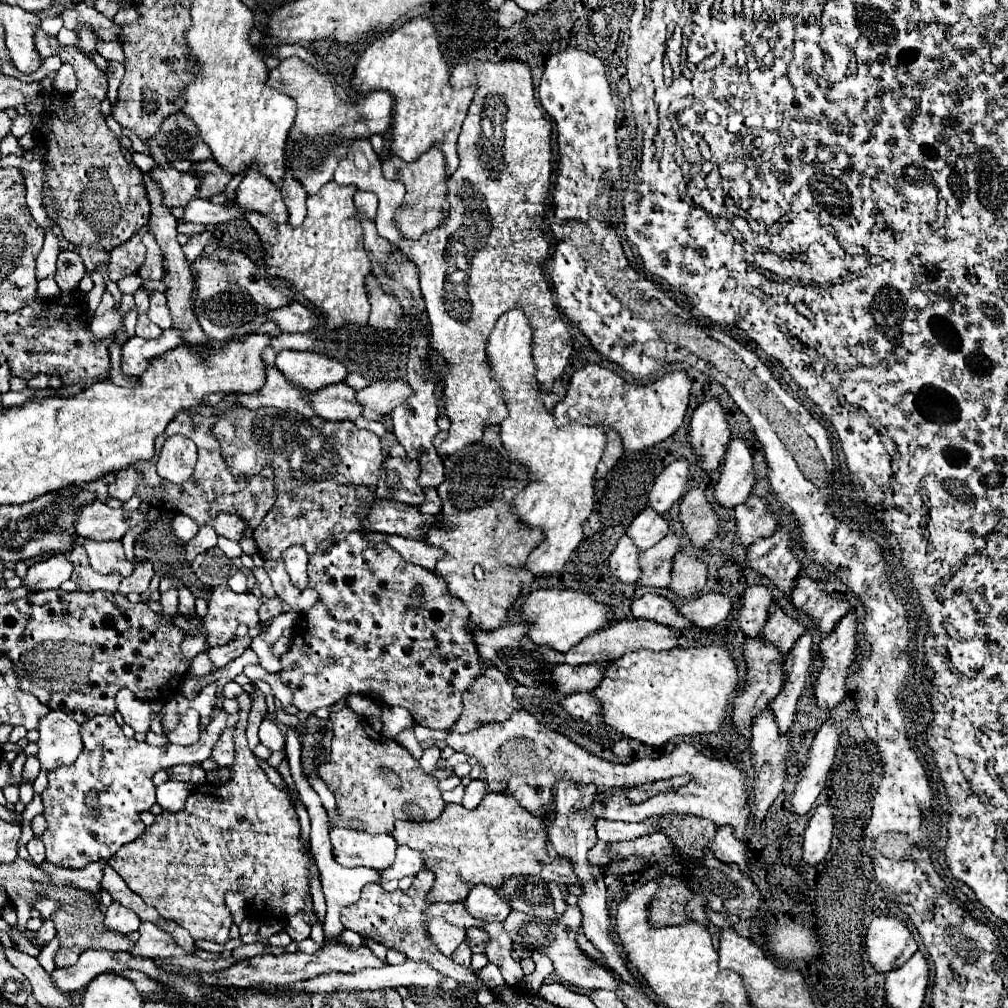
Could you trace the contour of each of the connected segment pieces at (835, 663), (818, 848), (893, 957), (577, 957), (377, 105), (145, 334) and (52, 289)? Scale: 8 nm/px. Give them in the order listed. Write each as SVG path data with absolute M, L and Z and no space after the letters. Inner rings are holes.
M853 611L847 613L827 637L821 639L819 653L821 669L815 675L815 703L821 707L835 707L847 697L847 677L857 659L857 617Z
M819 805L813 813L807 829L805 829L805 841L803 841L803 859L809 865L821 863L825 855L831 849L831 837L833 837L833 811L831 805Z
M887 913L871 921L865 949L877 971L891 971L903 965L917 951L917 941L913 939L905 919Z
M567 905L567 911L563 913L563 917L557 923L549 921L549 919L531 917L531 915L525 915L525 913L511 911L509 917L503 921L503 925L509 931L513 941L521 941L525 947L545 953L553 961L555 973L559 975L561 981L565 981L569 985L575 985L575 987L581 987L581 989L611 989L611 991L615 991L615 989L621 987L621 981L615 979L613 971L609 971L601 963L593 961L591 957L587 957L579 949L579 945L577 945L577 935L579 935L579 929L581 929L579 907L569 907Z
M299 57L283 59L279 67L269 73L267 83L297 101L297 117L287 139L285 157L295 179L301 179L309 195L317 193L327 181L333 179L333 171L337 167L335 155L343 139L369 139L375 133L385 135L391 129L393 97L389 93L371 91L359 95L351 103L343 103L343 99L333 91L333 83L327 79L327 73L301 61ZM319 147L325 147L325 155L319 151Z
M141 313L139 317L137 317L137 327L135 327L135 335L139 335L139 337L143 337L143 339L157 339L159 335L161 335L163 331L157 327L157 325L153 325L151 321L149 321L149 317L147 317L147 313Z
M45 277L45 281L39 281L39 291L37 291L37 297L53 297L53 295L59 295L59 285L55 283L53 277Z

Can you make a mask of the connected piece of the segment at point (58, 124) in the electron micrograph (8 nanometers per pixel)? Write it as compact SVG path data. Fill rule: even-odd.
M40 27L35 32L35 46L41 57L49 57L57 51L61 61L73 65L77 75L73 107L77 109L79 121L65 123L61 119L51 119L51 131L41 135L41 139L45 139L41 143L47 147L43 197L45 201L47 197L55 199L53 205L59 209L61 231L67 241L111 251L147 223L149 199L145 197L141 171L125 161L115 133L107 127L105 117L99 111L101 101L107 97L107 75L99 71L89 57L77 53L75 47L61 47L57 39L45 35Z

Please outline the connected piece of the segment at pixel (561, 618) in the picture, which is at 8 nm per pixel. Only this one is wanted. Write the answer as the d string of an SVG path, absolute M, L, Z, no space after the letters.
M551 587L551 589L531 591L525 597L521 611L523 611L521 619L535 625L535 629L527 633L525 641L535 643L535 645L549 645L561 653L569 651L573 645L577 645L587 635L615 623L615 611L609 605L595 601L595 597L587 591L575 591L575 589Z

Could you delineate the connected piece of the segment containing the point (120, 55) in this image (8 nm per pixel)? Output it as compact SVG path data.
M99 41L97 43L97 51L109 59L109 61L117 61L121 65L125 65L125 53L123 53L123 47L119 43L105 43L105 41Z

